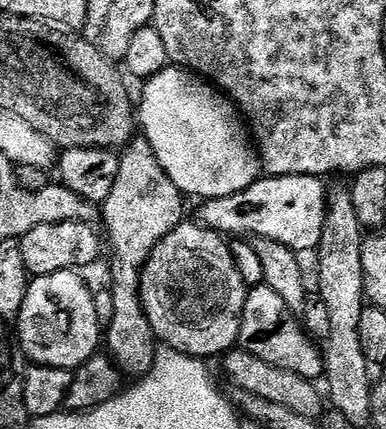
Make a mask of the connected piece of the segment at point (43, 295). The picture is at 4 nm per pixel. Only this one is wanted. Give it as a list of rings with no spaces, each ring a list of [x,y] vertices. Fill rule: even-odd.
[[[79,271],[59,272],[37,276],[29,283],[20,319],[16,321],[16,334],[25,357],[32,364],[75,370],[97,355],[96,347],[102,344],[102,325],[93,289],[88,289],[80,276],[83,275]]]

